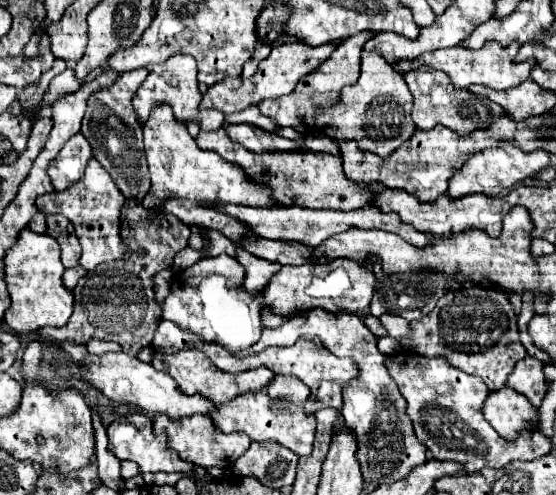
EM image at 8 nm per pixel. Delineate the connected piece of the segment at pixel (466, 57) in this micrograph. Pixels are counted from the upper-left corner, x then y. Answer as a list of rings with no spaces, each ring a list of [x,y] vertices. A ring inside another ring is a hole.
[[[491,41],[491,43],[483,45],[481,49],[467,49],[463,45],[457,45],[457,47],[429,51],[427,55],[421,55],[421,65],[445,71],[457,89],[465,89],[465,87],[469,87],[469,83],[481,83],[491,89],[511,89],[511,87],[517,87],[519,83],[523,83],[531,75],[531,69],[537,65],[535,59],[517,63],[515,61],[517,51],[519,51],[519,43],[501,47],[499,43]],[[457,75],[459,75],[459,85],[457,85]]]

